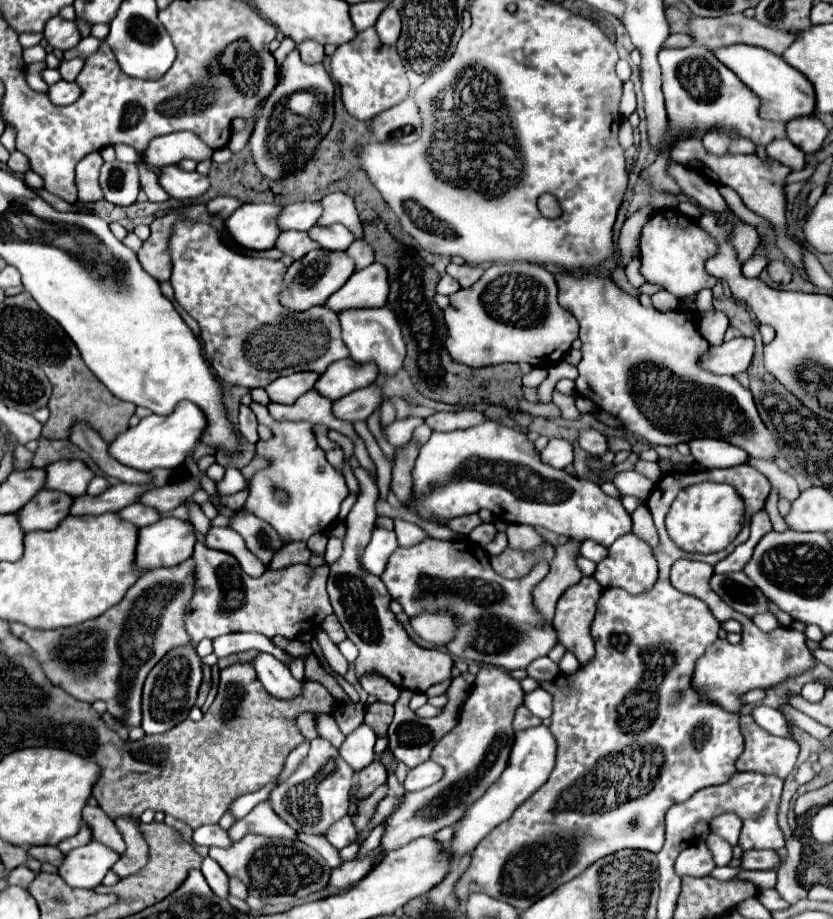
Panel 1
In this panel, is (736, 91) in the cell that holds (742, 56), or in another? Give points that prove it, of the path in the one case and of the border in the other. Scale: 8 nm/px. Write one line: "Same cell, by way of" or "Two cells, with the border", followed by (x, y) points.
Two cells, with the border (713, 51), (716, 58), (724, 66), (732, 70), (760, 99), (759, 115), (762, 118), (786, 123)

